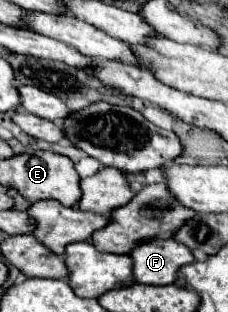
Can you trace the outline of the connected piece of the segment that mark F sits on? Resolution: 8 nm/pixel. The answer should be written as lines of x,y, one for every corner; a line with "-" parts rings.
173,238
147,240
137,244
129,252
133,260
133,278
139,284
171,284
181,264
193,262
189,248
181,246

